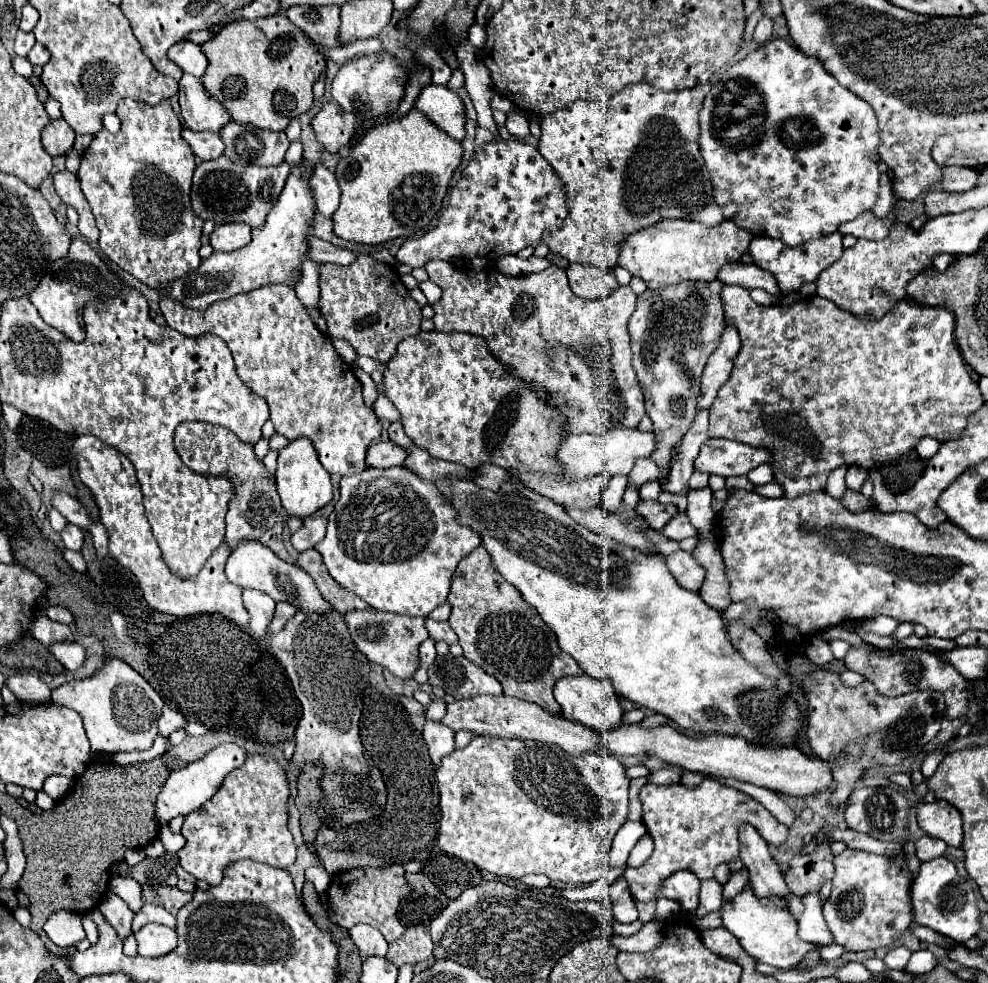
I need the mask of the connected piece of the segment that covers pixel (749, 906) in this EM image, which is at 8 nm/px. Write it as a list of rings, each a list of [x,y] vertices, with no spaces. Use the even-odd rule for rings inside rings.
[[[744,887],[734,899],[722,899],[722,907],[718,909],[724,927],[740,941],[744,951],[752,955],[758,963],[766,963],[772,967],[792,967],[798,965],[804,955],[812,949],[810,943],[802,941],[796,933],[798,923],[782,897],[756,897],[752,887]]]

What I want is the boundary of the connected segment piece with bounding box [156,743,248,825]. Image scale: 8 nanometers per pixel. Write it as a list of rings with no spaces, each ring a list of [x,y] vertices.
[[[222,743],[222,745],[214,747],[214,749],[210,749],[204,757],[188,763],[182,769],[172,771],[168,781],[162,787],[160,795],[158,795],[158,801],[156,801],[156,815],[158,815],[160,825],[166,825],[170,819],[174,819],[178,815],[188,815],[188,813],[200,809],[220,789],[224,777],[232,769],[244,765],[246,757],[248,757],[248,751],[244,747],[240,747],[236,743]]]

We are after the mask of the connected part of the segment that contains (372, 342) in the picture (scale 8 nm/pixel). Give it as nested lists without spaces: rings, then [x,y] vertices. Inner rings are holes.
[[[358,255],[358,259],[352,265],[336,265],[336,263],[324,263],[320,267],[320,303],[318,303],[320,313],[328,321],[328,335],[332,339],[344,339],[348,341],[358,355],[372,357],[376,361],[386,363],[394,353],[396,345],[420,331],[420,321],[422,313],[418,303],[410,297],[408,289],[400,281],[400,275],[394,271],[394,267],[378,263],[370,259],[368,255]]]

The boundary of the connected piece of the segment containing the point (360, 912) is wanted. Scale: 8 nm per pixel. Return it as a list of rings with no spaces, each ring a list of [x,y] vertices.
[[[390,865],[384,869],[352,869],[346,873],[340,873],[332,879],[332,885],[328,889],[328,913],[330,919],[344,929],[352,929],[356,923],[368,923],[376,927],[388,941],[398,939],[404,935],[408,929],[400,919],[398,919],[398,903],[410,893],[410,887],[404,881],[404,869],[402,865]]]

